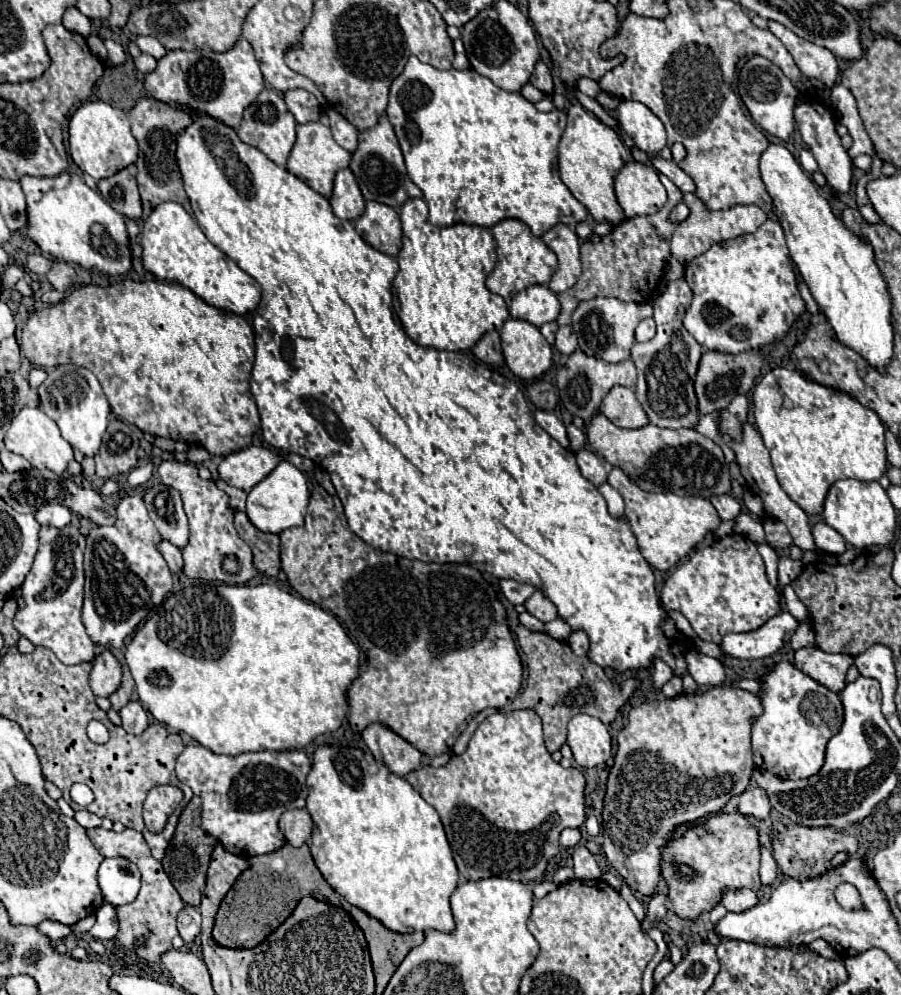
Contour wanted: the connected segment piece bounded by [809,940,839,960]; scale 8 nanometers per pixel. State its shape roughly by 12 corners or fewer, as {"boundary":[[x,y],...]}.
{"boundary":[[813,940],[809,950],[831,960],[839,958],[825,940]]}

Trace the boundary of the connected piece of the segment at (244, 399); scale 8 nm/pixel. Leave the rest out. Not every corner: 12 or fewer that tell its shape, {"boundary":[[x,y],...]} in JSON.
{"boundary":[[177,282],[79,284],[37,310],[37,368],[227,456],[251,444],[255,334]]}

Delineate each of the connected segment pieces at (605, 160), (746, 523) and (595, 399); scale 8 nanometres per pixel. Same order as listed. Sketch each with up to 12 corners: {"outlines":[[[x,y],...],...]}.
{"outlines":[[[579,102],[559,142],[563,184],[595,222],[625,218],[613,178],[631,150]],[[741,512],[733,522],[735,532],[757,544],[765,542],[761,522]],[[575,350],[557,372],[559,398],[585,422],[613,386],[635,388],[633,360]]]}

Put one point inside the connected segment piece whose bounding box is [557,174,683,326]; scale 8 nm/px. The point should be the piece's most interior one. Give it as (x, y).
(628, 263)

